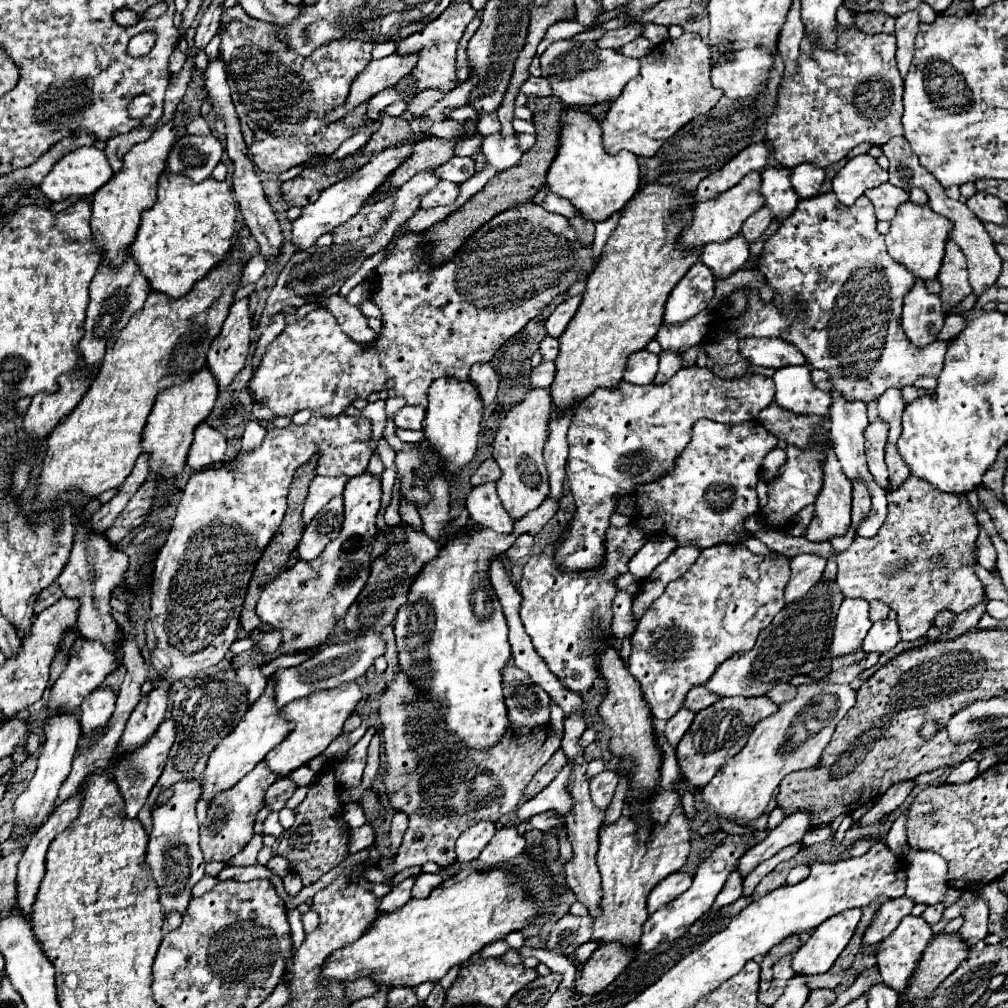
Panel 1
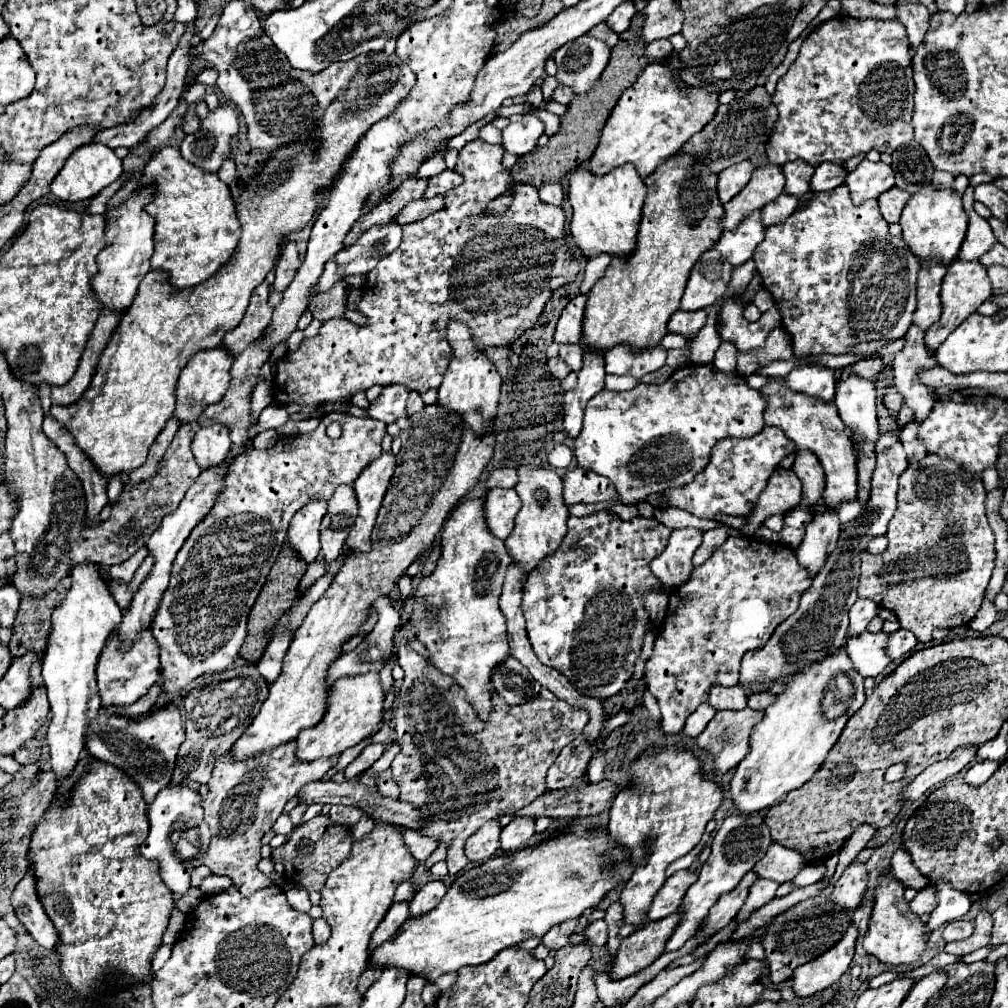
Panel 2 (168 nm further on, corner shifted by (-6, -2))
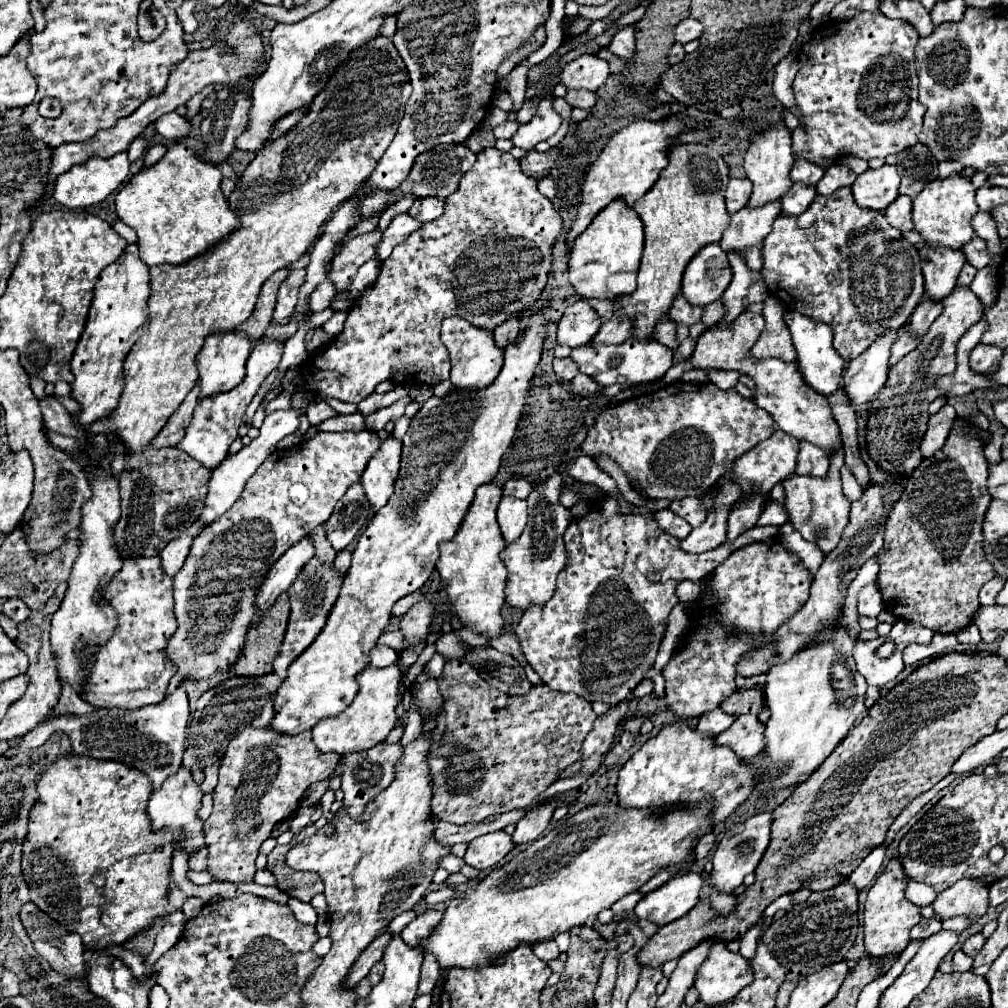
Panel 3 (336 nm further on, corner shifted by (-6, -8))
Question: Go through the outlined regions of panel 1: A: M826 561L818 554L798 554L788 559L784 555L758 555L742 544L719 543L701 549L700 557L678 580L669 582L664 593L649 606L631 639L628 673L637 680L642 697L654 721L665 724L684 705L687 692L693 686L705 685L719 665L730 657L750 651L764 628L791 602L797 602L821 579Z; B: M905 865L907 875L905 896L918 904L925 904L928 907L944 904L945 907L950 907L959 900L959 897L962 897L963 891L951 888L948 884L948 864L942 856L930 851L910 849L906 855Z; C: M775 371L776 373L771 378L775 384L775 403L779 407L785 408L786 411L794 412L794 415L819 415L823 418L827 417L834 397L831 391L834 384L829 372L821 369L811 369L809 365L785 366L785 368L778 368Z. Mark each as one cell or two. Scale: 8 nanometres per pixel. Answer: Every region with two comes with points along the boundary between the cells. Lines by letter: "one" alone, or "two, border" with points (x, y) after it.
A: two, border (789, 559), (790, 574), (784, 588), (784, 600), (787, 604)
B: one
C: two, border (811, 369), (811, 381), (820, 389), (830, 391)

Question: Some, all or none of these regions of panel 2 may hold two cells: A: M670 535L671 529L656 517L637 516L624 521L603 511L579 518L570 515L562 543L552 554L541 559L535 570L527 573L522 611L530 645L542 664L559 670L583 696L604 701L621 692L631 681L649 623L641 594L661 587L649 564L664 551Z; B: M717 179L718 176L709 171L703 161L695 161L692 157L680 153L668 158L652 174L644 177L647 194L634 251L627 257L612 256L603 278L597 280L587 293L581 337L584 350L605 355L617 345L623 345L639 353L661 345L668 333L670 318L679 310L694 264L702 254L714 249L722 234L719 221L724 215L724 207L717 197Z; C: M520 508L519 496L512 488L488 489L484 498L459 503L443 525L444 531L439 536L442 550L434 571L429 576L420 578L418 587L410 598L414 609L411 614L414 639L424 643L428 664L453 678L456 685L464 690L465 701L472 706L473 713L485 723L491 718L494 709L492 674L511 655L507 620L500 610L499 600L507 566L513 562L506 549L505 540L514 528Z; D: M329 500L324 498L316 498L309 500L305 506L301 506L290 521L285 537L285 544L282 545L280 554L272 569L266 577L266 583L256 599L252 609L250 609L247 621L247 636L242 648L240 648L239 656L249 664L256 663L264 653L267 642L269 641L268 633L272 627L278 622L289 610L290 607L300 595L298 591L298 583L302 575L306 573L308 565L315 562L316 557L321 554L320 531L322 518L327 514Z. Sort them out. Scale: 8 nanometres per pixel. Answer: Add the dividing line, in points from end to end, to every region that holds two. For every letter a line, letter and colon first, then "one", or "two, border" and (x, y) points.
A: one
B: one
C: two, border (483, 498), (482, 516), (484, 524), (492, 533), (504, 541)
D: two, border (287, 537), (290, 545), (309, 564)

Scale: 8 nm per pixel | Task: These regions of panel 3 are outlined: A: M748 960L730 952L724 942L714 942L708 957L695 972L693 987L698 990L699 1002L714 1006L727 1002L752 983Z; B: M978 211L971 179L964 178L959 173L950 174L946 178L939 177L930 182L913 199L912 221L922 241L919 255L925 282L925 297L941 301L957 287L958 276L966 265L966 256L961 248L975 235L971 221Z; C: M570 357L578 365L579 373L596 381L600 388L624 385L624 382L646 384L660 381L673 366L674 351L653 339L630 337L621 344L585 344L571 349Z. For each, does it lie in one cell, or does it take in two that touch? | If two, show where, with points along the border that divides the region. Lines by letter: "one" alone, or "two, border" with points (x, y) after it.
A: one
B: two, border (922, 244), (942, 244), (954, 249), (961, 249)
C: one

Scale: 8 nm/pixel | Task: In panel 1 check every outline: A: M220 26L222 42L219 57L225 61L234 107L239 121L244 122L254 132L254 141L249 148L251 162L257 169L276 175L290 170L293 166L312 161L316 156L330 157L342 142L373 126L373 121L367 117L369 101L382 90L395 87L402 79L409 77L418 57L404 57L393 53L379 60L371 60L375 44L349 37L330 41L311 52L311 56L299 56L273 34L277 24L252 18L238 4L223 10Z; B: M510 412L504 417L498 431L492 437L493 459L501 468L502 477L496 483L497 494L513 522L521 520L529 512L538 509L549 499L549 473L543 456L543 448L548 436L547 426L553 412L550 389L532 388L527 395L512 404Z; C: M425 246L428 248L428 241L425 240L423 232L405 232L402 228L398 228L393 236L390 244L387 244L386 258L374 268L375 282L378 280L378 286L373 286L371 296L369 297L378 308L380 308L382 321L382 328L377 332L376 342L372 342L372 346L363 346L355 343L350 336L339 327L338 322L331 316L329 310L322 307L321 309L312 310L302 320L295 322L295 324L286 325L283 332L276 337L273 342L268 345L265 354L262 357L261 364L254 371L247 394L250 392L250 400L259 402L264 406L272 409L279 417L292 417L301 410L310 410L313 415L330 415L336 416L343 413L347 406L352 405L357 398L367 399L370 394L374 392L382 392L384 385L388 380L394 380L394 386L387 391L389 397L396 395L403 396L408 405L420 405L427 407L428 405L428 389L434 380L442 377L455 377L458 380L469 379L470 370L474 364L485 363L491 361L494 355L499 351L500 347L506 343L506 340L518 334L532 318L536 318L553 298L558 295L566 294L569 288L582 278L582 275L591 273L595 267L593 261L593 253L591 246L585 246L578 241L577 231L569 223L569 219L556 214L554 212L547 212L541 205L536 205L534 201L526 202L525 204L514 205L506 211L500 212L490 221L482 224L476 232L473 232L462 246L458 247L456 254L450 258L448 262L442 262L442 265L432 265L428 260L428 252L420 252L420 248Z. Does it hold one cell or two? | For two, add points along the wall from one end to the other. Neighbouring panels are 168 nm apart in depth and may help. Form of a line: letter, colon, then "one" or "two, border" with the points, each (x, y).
A: two, border (371, 61), (353, 78), (344, 103), (325, 117), (331, 123), (359, 104), (368, 103)
B: one
C: one

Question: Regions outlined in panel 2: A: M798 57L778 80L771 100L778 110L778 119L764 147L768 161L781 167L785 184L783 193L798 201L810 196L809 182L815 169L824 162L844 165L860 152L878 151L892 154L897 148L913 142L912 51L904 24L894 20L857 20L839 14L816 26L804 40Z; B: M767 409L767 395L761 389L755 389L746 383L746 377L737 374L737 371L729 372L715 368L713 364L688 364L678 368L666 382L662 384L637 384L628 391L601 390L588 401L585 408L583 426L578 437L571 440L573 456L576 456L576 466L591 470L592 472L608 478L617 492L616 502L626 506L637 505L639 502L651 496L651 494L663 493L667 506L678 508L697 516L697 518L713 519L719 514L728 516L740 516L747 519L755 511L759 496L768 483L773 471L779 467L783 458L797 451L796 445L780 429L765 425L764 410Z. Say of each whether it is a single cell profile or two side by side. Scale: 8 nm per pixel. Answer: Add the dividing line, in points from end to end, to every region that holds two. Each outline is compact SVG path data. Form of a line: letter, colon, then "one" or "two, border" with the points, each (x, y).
A: two, border (781, 167), (787, 161), (800, 159), (814, 169)
B: two, border (765, 425), (747, 437), (721, 437), (712, 445), (708, 460), (691, 480), (662, 492)

